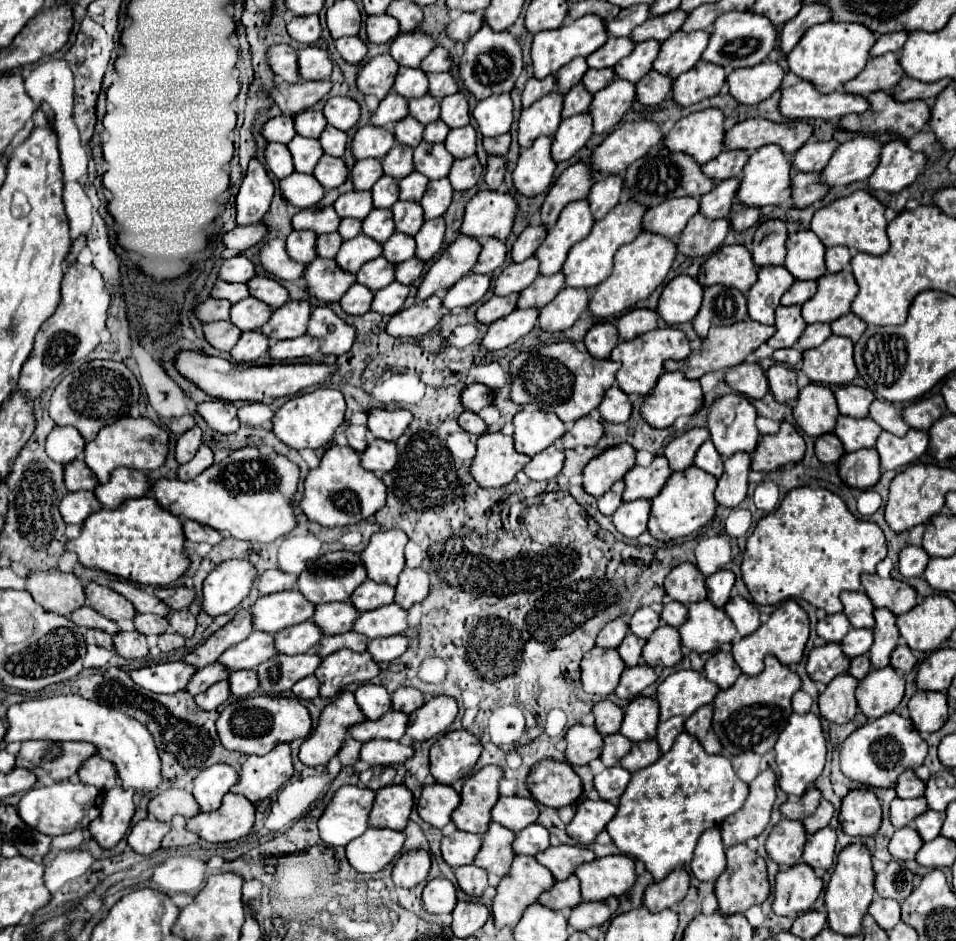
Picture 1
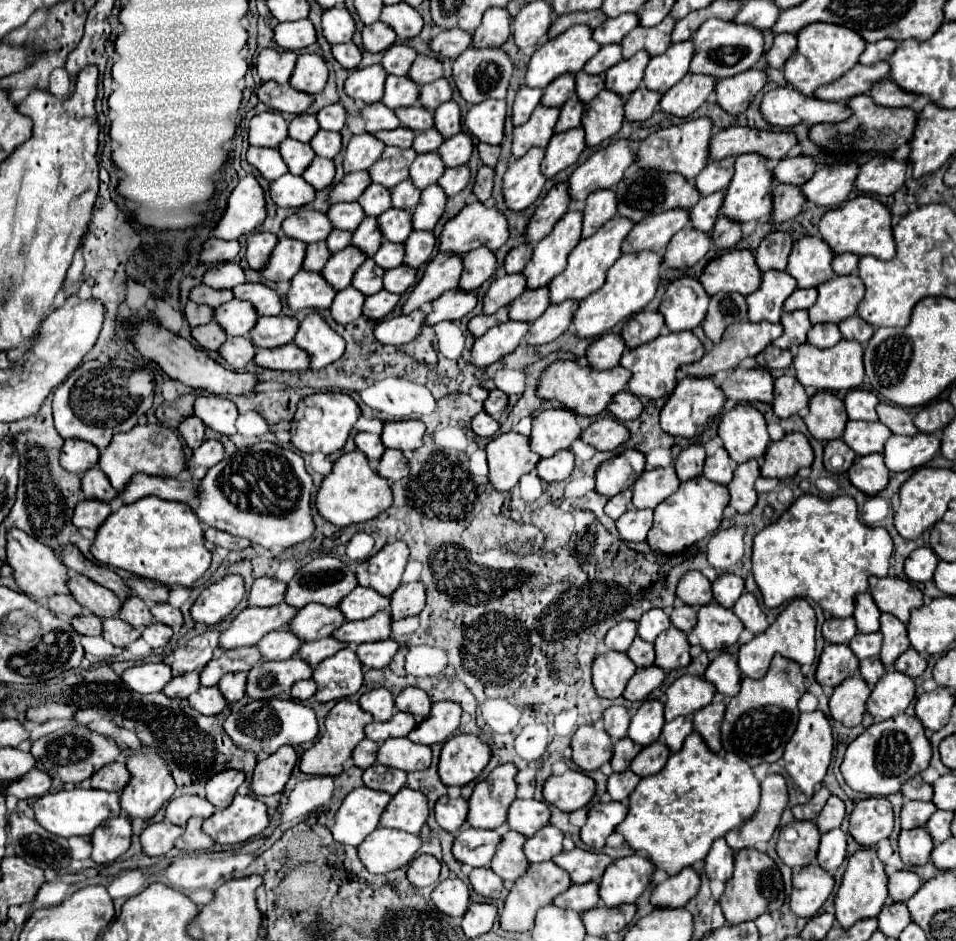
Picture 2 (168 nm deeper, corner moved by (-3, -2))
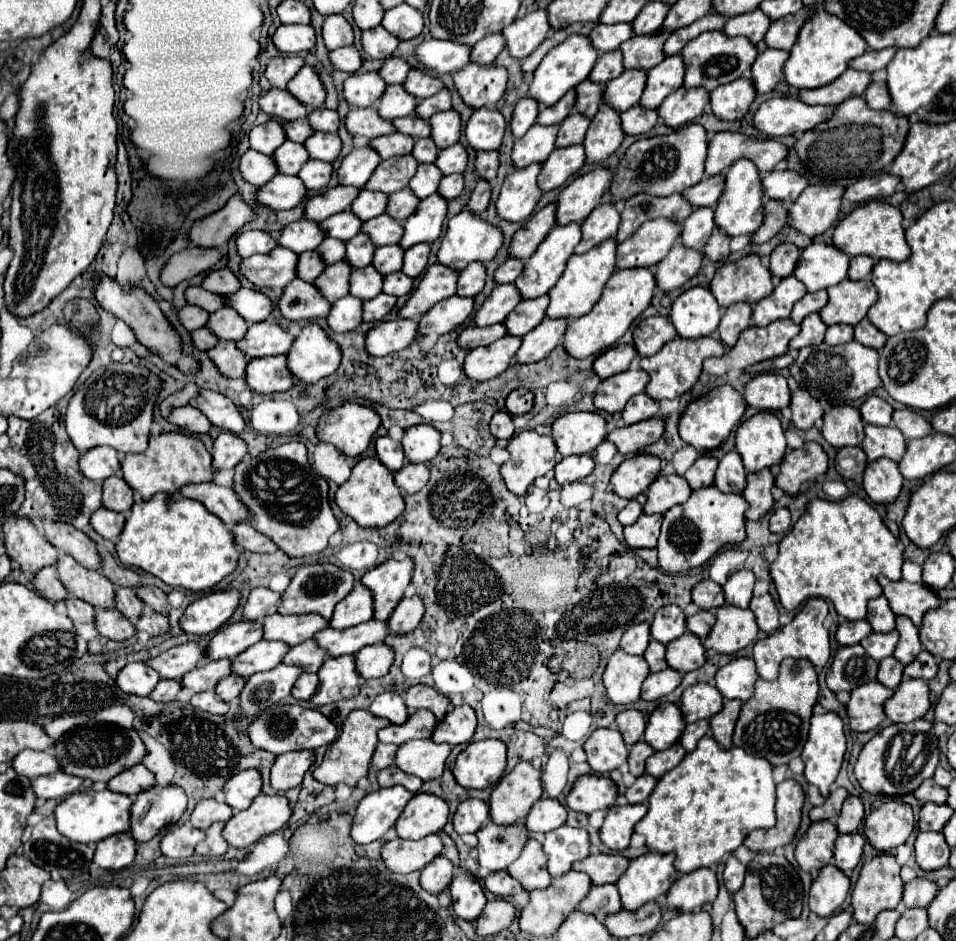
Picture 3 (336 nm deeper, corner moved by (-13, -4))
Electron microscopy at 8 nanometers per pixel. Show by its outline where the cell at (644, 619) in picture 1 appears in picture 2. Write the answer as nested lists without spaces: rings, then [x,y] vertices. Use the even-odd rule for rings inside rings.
[[[653,608],[649,612],[645,612],[641,616],[641,620],[637,622],[637,632],[643,640],[647,642],[653,642],[663,630],[667,630],[671,626],[669,622],[669,616],[661,610],[661,608]]]

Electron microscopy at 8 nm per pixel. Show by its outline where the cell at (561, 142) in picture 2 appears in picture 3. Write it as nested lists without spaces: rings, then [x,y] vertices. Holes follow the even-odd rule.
[[[581,144],[555,148],[549,154],[549,160],[543,162],[543,168],[537,176],[541,192],[549,192],[563,186],[583,166],[583,162],[585,162],[585,150]]]

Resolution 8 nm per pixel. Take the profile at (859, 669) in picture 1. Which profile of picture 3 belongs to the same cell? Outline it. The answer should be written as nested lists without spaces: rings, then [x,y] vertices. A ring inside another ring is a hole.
[[[893,656],[881,660],[881,662],[879,662],[877,680],[879,680],[883,686],[895,690],[895,688],[901,684],[901,680],[903,680],[903,664],[899,664],[899,660],[895,660]]]

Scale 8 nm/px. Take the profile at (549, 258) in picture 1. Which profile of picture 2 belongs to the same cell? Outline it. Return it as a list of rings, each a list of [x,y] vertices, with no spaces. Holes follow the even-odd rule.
[[[567,212],[551,230],[551,234],[535,246],[533,258],[523,268],[529,288],[547,286],[557,274],[565,270],[569,252],[581,240],[581,218],[583,212]]]

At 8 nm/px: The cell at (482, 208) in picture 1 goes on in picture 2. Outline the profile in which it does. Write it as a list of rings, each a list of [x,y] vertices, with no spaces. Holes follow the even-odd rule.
[[[475,200],[443,226],[439,248],[459,254],[467,254],[479,246],[497,250],[507,238],[509,224],[505,214],[495,206],[489,208]]]

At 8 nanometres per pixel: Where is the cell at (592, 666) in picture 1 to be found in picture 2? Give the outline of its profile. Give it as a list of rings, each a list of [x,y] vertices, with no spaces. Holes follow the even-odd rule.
[[[605,652],[593,660],[593,688],[601,698],[619,698],[635,670],[625,652]]]

